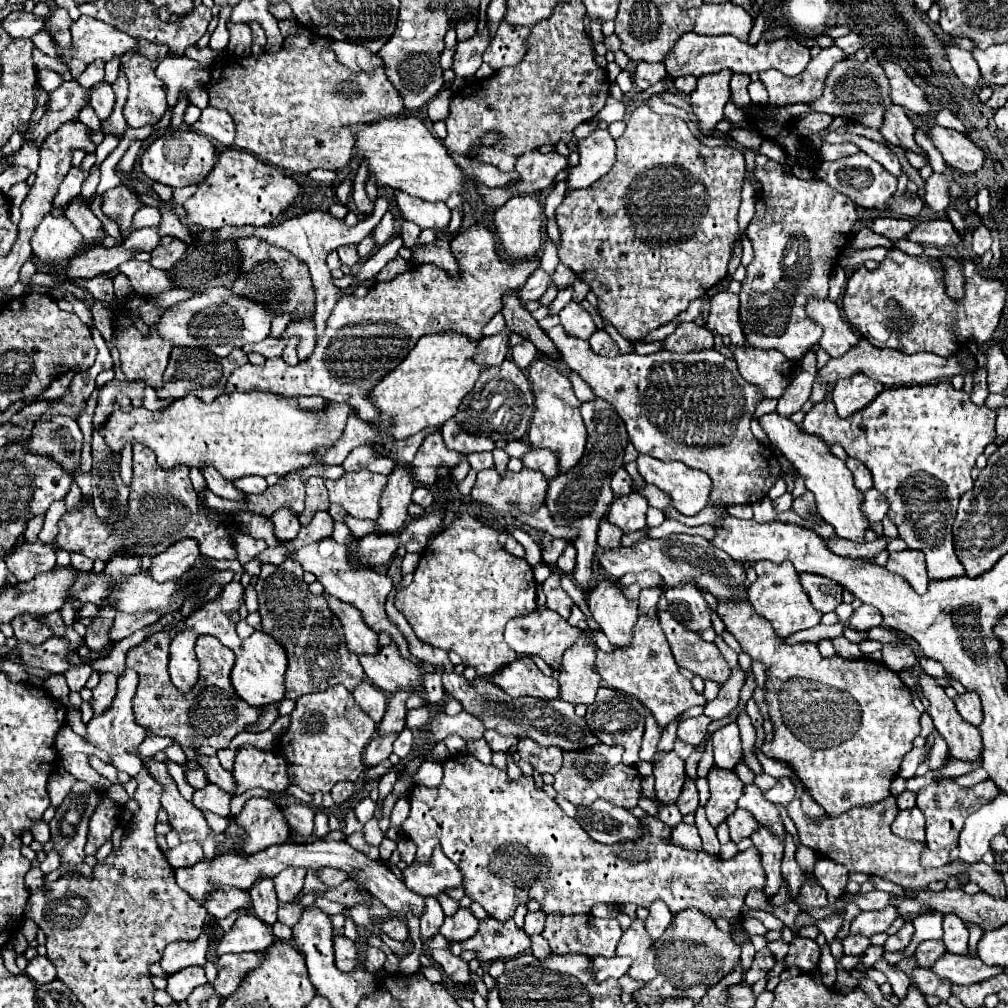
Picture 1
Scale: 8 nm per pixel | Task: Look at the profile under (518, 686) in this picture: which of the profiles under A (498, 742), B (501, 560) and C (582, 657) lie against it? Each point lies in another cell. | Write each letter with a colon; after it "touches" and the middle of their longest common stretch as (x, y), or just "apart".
A: apart
B: touches (503, 667)
C: touches (559, 688)

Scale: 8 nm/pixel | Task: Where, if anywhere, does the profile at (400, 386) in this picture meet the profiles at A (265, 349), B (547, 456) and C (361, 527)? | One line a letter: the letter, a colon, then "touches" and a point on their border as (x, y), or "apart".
A: apart
B: apart
C: apart

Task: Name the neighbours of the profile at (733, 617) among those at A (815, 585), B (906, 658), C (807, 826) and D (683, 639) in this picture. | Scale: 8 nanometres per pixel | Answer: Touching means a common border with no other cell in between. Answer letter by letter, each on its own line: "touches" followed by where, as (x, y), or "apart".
A: apart
B: touches (888, 668)
C: touches (859, 806)
D: apart

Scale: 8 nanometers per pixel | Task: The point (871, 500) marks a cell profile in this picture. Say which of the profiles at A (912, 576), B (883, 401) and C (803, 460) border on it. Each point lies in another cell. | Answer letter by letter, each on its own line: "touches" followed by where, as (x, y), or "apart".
A: apart
B: touches (884, 497)
C: touches (861, 509)

